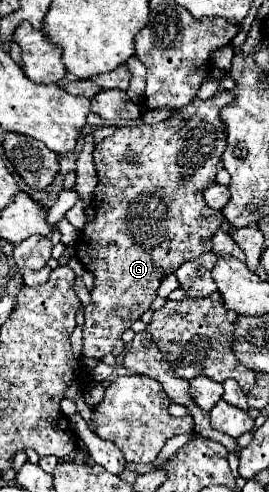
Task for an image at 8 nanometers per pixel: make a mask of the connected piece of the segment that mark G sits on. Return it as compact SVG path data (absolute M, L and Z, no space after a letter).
M221 91L209 99L193 99L193 103L189 103L187 107L181 107L181 109L175 109L173 115L157 125L133 125L133 127L119 127L115 129L113 137L109 137L107 141L103 141L101 145L95 147L95 153L93 153L93 159L95 159L95 165L97 165L97 175L99 175L99 183L95 187L95 193L93 193L93 209L95 209L95 221L91 225L85 225L83 231L79 233L77 241L75 241L75 251L77 251L77 257L79 261L83 263L83 267L93 273L95 277L95 289L91 291L91 305L85 307L85 325L83 325L83 355L85 357L95 357L95 359L101 359L103 355L107 353L113 353L113 355L119 355L123 353L125 345L121 341L121 333L127 331L133 321L137 321L151 305L151 301L157 297L155 291L159 287L159 283L175 273L179 269L181 263L185 261L195 261L199 259L203 253L209 253L211 251L211 239L215 235L215 231L221 227L221 221L223 221L223 215L219 209L211 209L205 199L203 199L203 191L205 187L209 187L209 183L215 181L215 175L217 171L223 167L223 153L225 153L225 147L227 147L227 131L225 131L225 123L221 119L221 109L227 107L229 103L233 103L235 95L233 91Z

